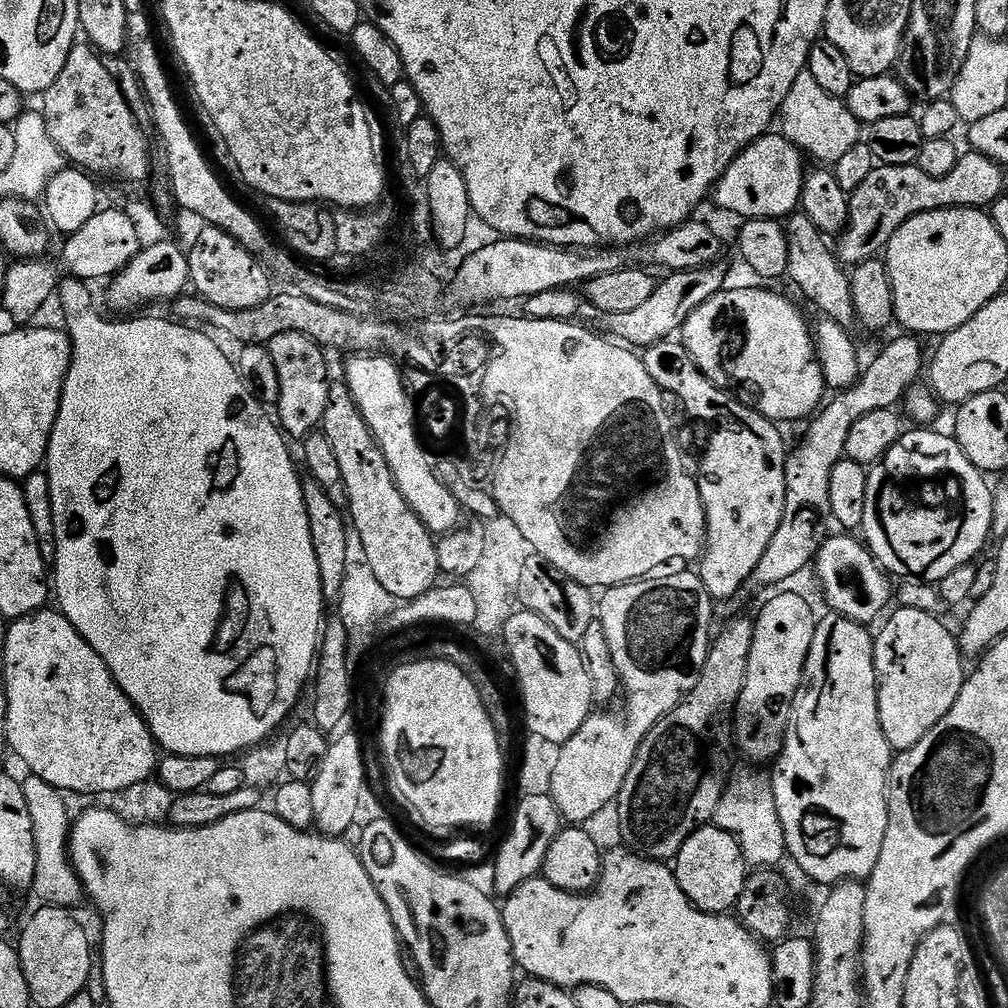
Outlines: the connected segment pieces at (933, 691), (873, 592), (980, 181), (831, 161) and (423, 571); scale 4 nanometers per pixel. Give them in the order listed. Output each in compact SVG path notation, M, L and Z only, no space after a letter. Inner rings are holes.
M897 607L895 611L892 617L889 615L879 625L880 633L875 633L874 662L880 693L878 718L882 722L882 734L886 734L888 744L901 753L918 746L918 742L922 742L922 738L926 738L926 734L930 734L930 730L934 730L934 726L938 726L946 714L950 714L950 706L954 706L966 679L966 660L957 637L944 625L945 621L941 617L910 608Z
M829 535L820 545L820 553L814 561L815 577L820 581L827 607L835 615L868 626L871 625L871 620L879 621L885 615L884 607L893 603L894 584L891 584L893 581L889 573L876 563L876 557L859 539L856 541L852 537L855 535L840 535L844 536Z
M971 150L965 151L954 170L942 178L922 174L915 163L877 166L870 178L866 178L858 190L851 192L848 225L839 233L837 240L840 241L835 241L834 251L845 265L855 266L863 260L879 257L898 229L918 214L943 208L987 209L1005 195L1004 172L1005 169L989 156Z
M807 69L798 74L786 96L781 108L781 122L781 135L824 166L835 166L862 140L862 125L850 113L847 103L841 97L827 94Z
M329 383L322 431L330 446L334 446L334 455L342 469L342 482L346 482L346 512L350 517L351 527L362 538L366 560L374 578L396 600L409 602L426 594L441 579L436 540L418 518L418 514L410 510L406 498L402 498L390 474L390 466L374 434L366 426L347 383L339 383Z

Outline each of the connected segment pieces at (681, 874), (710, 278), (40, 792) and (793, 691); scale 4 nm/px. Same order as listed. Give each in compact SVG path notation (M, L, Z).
M705 826L686 838L682 850L676 855L674 871L678 886L682 886L686 898L695 908L701 912L728 914L737 907L748 882L750 866L729 832L715 826Z
M720 266L695 268L689 272L672 272L665 276L668 277L657 283L654 294L650 294L649 300L643 306L630 310L630 314L614 314L607 317L608 328L617 341L633 349L643 350L675 337L683 329L686 318L690 318L690 314L694 314L694 310L698 310L702 302L706 302L725 287L724 272Z
M28 774L23 777L24 797L26 806L30 810L30 826L34 830L34 846L36 847L36 869L34 870L34 882L31 891L36 892L36 896L48 906L58 908L75 909L79 900L85 899L84 887L80 885L80 880L76 877L76 872L72 868L72 857L70 855L70 816L68 820L68 804L60 789L50 786L42 778Z
M780 590L772 596L764 605L760 608L760 613L754 616L754 642L750 646L750 662L746 666L746 686L742 686L742 694L740 695L740 701L736 707L736 715L734 717L734 744L740 752L748 760L768 760L767 762L775 761L776 757L780 755L780 747L784 744L784 731L788 728L788 709L792 707L792 704L796 700L796 695L800 689L800 683L804 677L804 667L806 666L806 658L810 654L810 646L814 642L814 634L816 633L816 625L818 623L818 615L814 611L810 610L810 607L806 604L806 601L802 595L796 590L790 590L790 592L784 592L788 590Z

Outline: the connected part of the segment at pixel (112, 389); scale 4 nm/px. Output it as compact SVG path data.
M75 278L61 279L58 284L58 300L60 296L60 308L64 311L65 325L63 324L63 327L72 342L72 361L68 367L64 389L60 395L58 418L52 427L46 457L46 471L50 482L50 502L54 514L54 538L56 539L54 600L60 603L57 604L59 611L63 612L64 617L72 623L74 630L78 630L78 634L82 634L82 638L88 639L89 644L95 647L98 658L102 658L102 662L106 662L114 682L118 682L118 686L126 694L126 698L130 698L132 705L140 711L140 717L148 724L148 729L152 731L152 737L156 739L157 745L165 753L173 756L218 756L221 758L232 756L235 752L247 753L257 745L267 741L276 732L274 731L275 728L291 714L292 707L300 700L300 691L303 690L304 683L307 680L309 683L310 677L313 675L314 665L318 659L326 601L318 574L318 558L314 558L314 542L310 538L310 518L306 518L302 476L296 473L296 464L292 461L291 450L288 449L289 441L286 439L285 433L274 423L269 409L261 404L256 399L256 395L244 385L242 378L236 373L235 363L231 359L228 361L227 354L206 333L195 332L197 330L195 327L184 322L177 322L175 319L172 319L173 321L155 320L152 316L144 316L148 314L140 314L135 318L124 318L121 319L124 320L121 324L115 324L114 321L99 316L92 309L92 292L88 288L91 287L85 281Z

